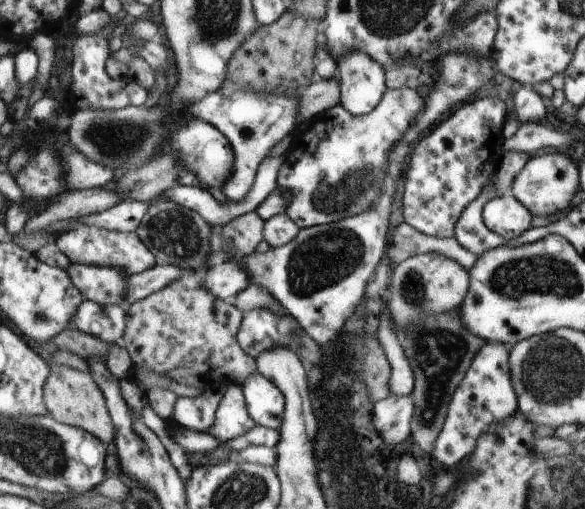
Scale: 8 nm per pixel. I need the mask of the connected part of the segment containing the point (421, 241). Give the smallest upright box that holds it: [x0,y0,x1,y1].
[387,221,477,271]

